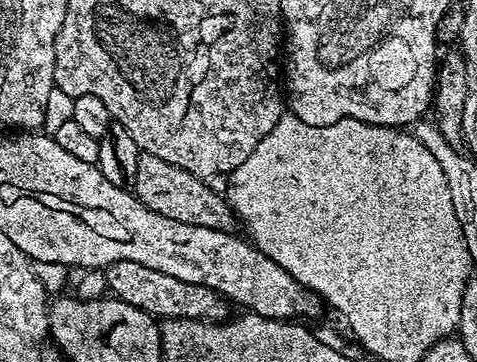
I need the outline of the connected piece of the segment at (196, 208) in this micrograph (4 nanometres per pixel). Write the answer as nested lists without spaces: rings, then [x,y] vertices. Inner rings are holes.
[[[140,152],[133,192],[144,207],[157,211],[157,215],[165,215],[165,219],[226,231],[232,228],[233,214],[224,194],[214,193],[204,178],[189,175],[189,171],[181,171],[179,167],[165,163],[165,159],[157,159],[157,155]]]

